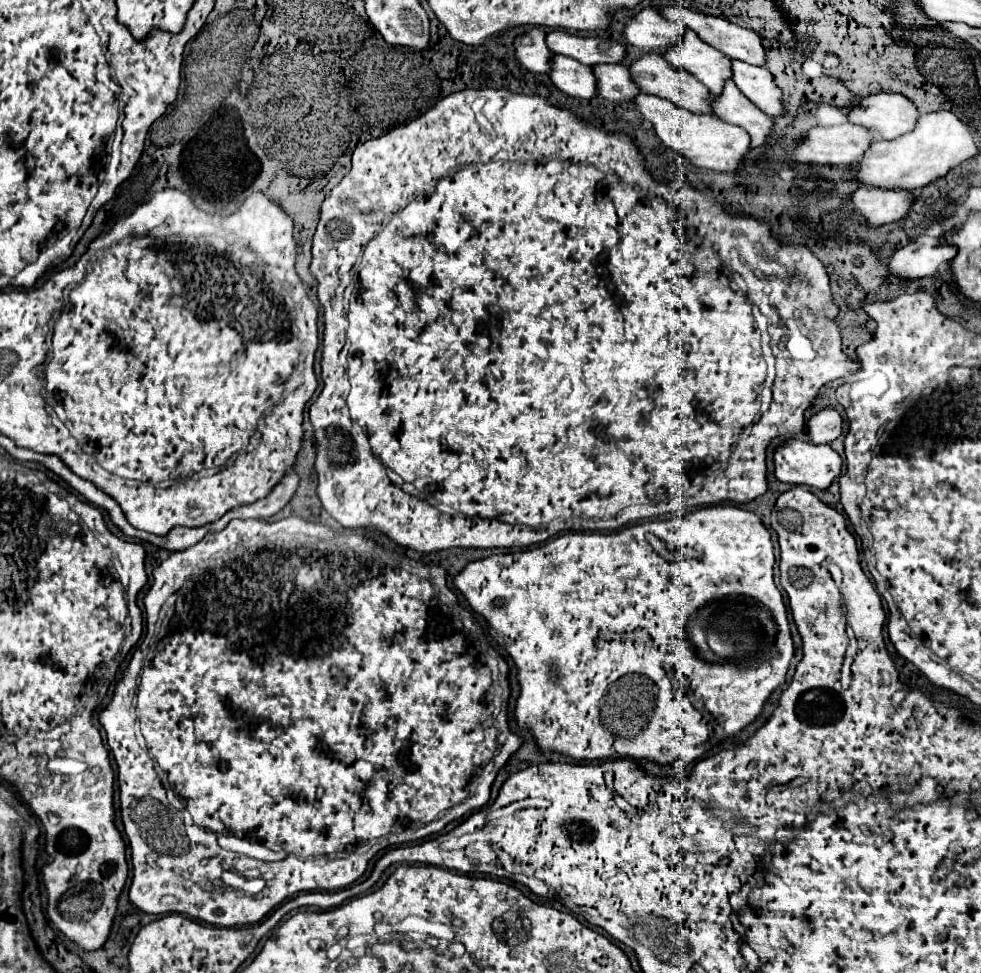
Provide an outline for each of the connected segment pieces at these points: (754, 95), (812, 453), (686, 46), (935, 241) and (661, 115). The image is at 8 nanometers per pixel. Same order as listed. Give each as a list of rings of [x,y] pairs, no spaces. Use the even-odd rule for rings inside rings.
[[[731,59],[731,73],[733,81],[739,87],[739,91],[757,107],[761,107],[763,113],[775,117],[783,115],[783,103],[781,103],[781,91],[773,83],[773,75],[763,69],[761,65],[751,65],[745,61]]]
[[[787,439],[773,453],[775,477],[793,485],[825,489],[841,471],[841,457],[829,445]]]
[[[691,29],[683,31],[679,45],[663,49],[661,55],[673,67],[679,67],[691,73],[697,81],[701,81],[715,95],[721,91],[725,77],[731,77],[729,75],[729,57],[705,45],[697,37],[697,33]]]
[[[919,235],[907,247],[897,249],[889,257],[887,269],[889,269],[889,275],[899,279],[931,277],[935,275],[941,263],[949,263],[951,257],[955,257],[955,251],[957,249],[941,241],[939,237]]]
[[[639,93],[633,99],[633,103],[635,103],[637,111],[641,111],[641,115],[653,123],[657,137],[667,147],[685,155],[697,167],[715,169],[715,171],[735,171],[739,167],[739,161],[749,151],[749,135],[745,135],[745,131],[741,131],[739,127],[723,123],[721,119],[717,119],[713,115],[687,111],[669,99],[655,97],[649,93]]]

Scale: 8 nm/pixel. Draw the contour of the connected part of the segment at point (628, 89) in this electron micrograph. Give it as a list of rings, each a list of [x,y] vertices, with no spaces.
[[[601,63],[601,65],[593,65],[591,69],[597,79],[597,93],[603,99],[631,101],[639,93],[639,89],[637,89],[637,85],[633,85],[625,65]]]

